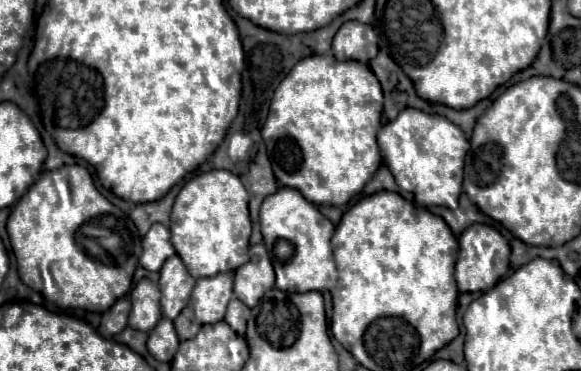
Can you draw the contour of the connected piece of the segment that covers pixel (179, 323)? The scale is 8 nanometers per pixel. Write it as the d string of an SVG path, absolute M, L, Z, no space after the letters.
M185 307L173 323L175 323L175 331L177 331L179 339L193 339L193 337L197 335L199 327L201 327L201 325L197 323L191 307Z

